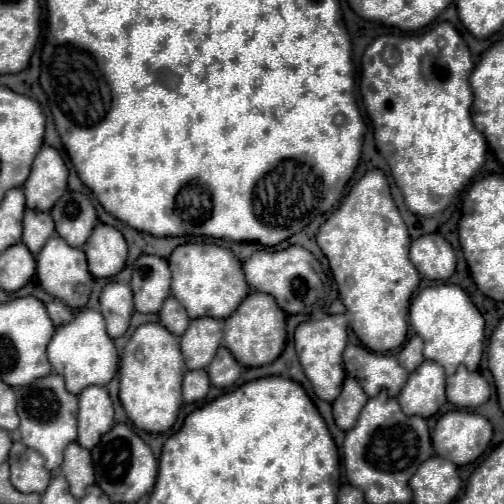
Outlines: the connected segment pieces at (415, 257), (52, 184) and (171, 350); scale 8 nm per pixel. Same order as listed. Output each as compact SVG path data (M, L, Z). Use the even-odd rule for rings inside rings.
M426 234L410 244L410 260L430 280L448 280L454 274L456 258L452 246L440 234Z
M42 146L32 162L32 172L22 186L26 194L26 206L42 212L50 210L52 204L64 194L66 178L68 170L58 150L52 146Z
M142 324L136 328L120 360L120 402L132 424L146 432L166 432L178 416L182 404L184 356L178 338L162 324Z

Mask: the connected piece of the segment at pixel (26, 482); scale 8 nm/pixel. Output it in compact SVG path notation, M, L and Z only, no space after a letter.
M14 442L10 448L10 482L20 492L36 492L42 494L44 488L48 488L48 482L52 474L44 468L44 458L24 446L22 442Z

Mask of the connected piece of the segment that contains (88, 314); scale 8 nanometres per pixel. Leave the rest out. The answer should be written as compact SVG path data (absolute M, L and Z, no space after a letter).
M82 308L68 324L58 326L48 344L48 360L54 372L66 380L66 388L72 394L80 394L86 386L92 384L106 386L116 374L118 354L114 340L106 334L102 312L94 308Z

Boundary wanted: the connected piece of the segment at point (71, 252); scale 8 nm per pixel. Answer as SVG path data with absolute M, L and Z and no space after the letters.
M52 236L48 244L44 244L40 254L36 256L36 276L38 276L40 286L48 294L62 300L70 308L82 308L90 298L94 278L88 272L86 256L80 248L72 248L64 240L60 240L60 236Z

